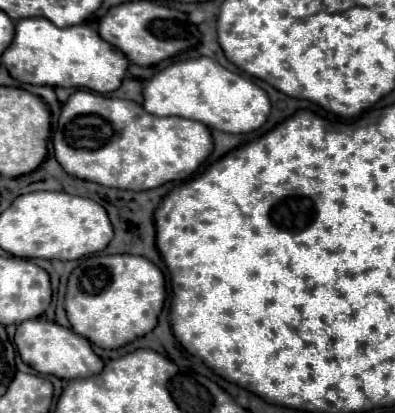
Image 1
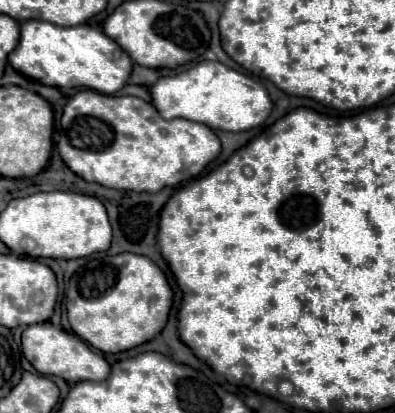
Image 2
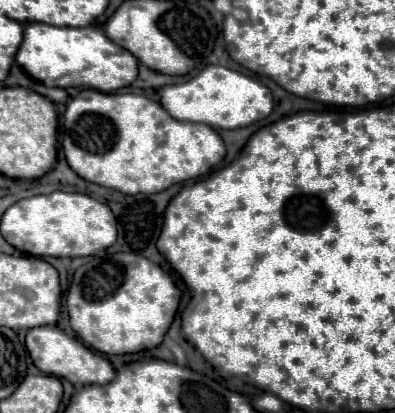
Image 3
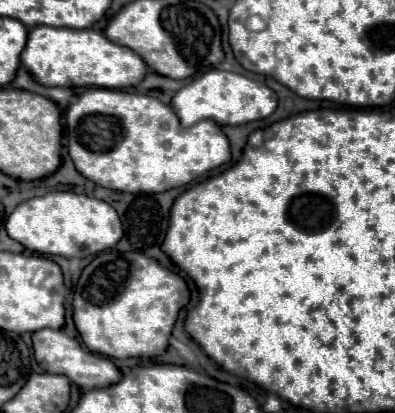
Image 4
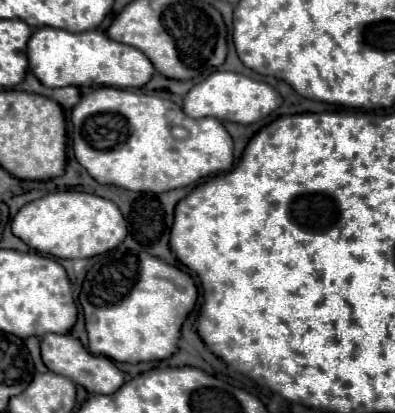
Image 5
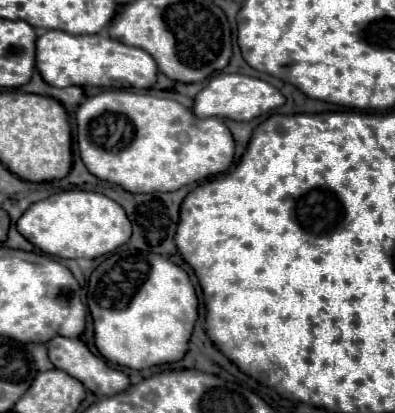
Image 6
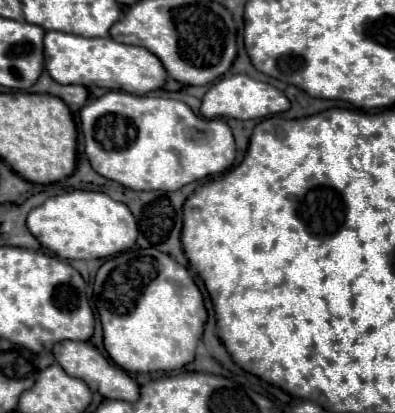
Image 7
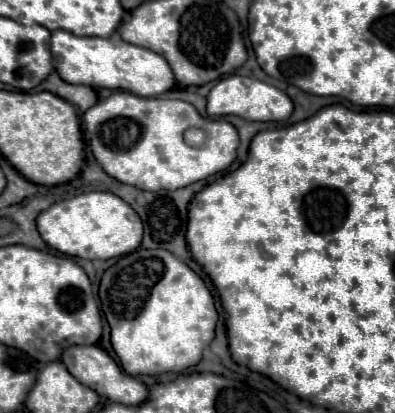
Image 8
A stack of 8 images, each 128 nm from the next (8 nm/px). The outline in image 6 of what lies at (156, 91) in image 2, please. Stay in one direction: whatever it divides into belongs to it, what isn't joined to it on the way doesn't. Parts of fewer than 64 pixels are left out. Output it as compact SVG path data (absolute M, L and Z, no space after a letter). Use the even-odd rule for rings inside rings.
M220 72L220 74L212 76L210 82L196 94L192 112L194 112L194 116L200 116L200 118L218 116L218 118L230 118L230 120L238 120L238 122L250 122L274 108L280 108L282 104L284 104L284 96L272 84L268 84L260 78L244 76L244 74Z

